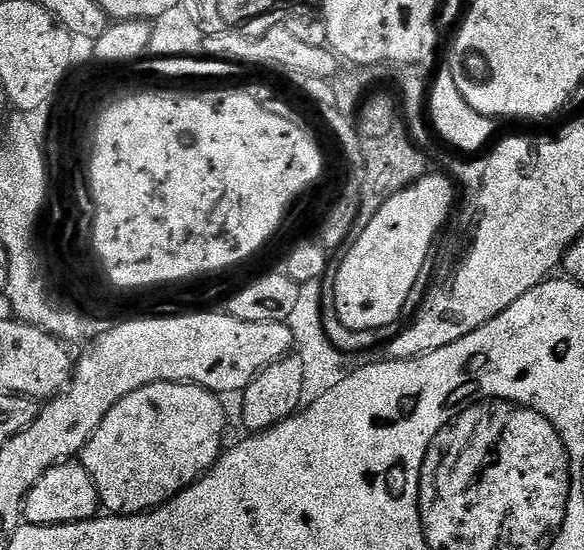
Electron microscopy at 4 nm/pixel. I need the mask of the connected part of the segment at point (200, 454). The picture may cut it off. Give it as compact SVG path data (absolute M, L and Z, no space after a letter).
M156 382L123 396L123 400L103 416L103 424L99 424L95 436L91 436L79 455L81 465L87 468L101 497L101 506L109 509L106 511L110 515L148 514L208 474L223 453L225 410L221 402L218 395L191 382Z

